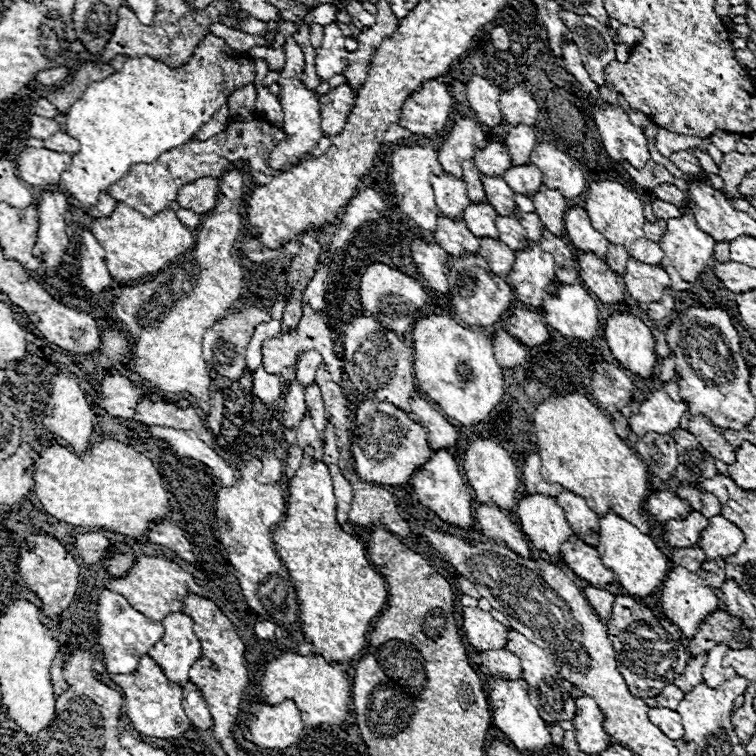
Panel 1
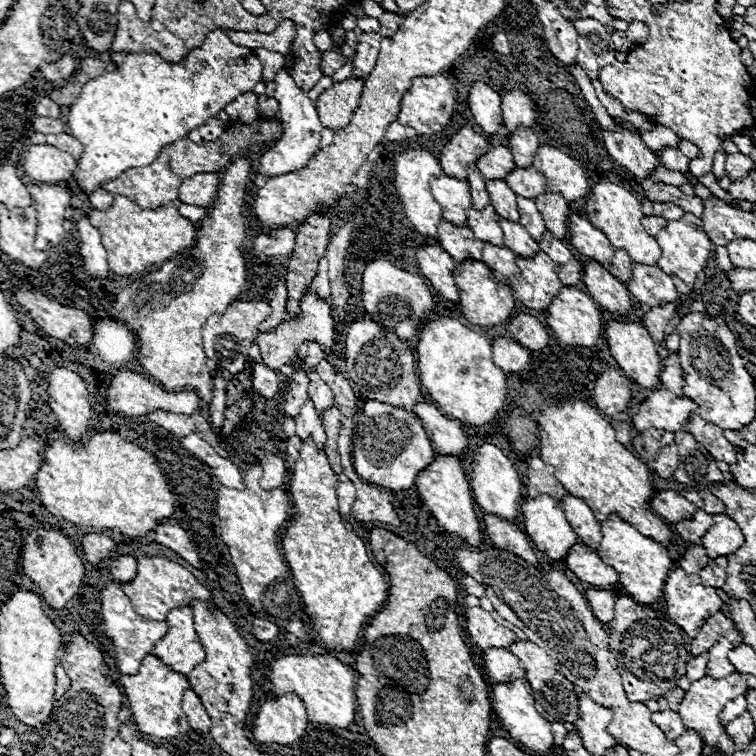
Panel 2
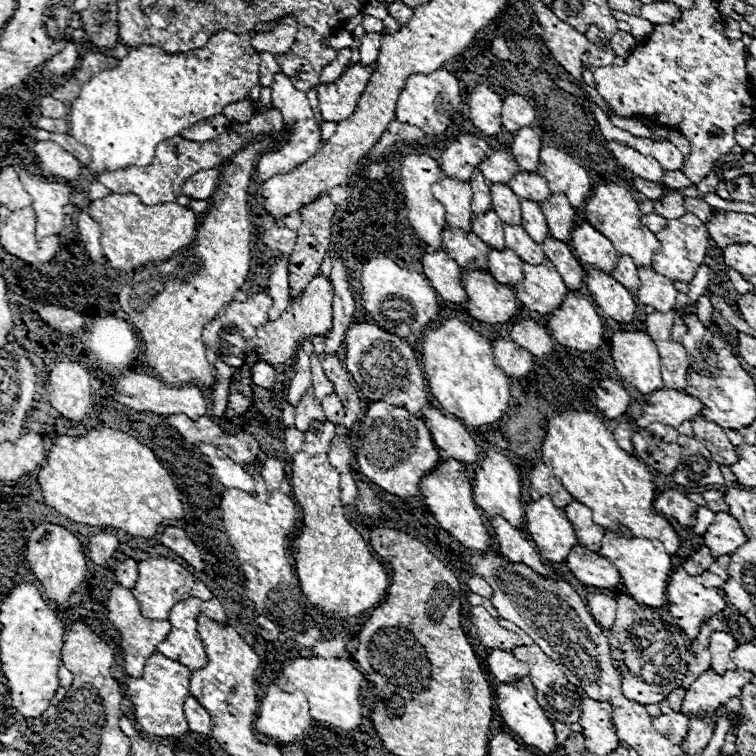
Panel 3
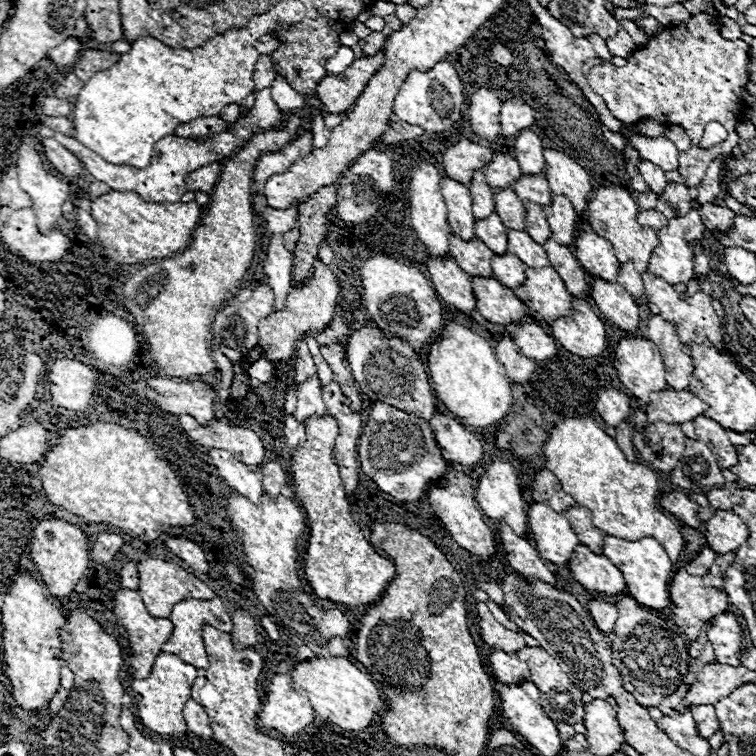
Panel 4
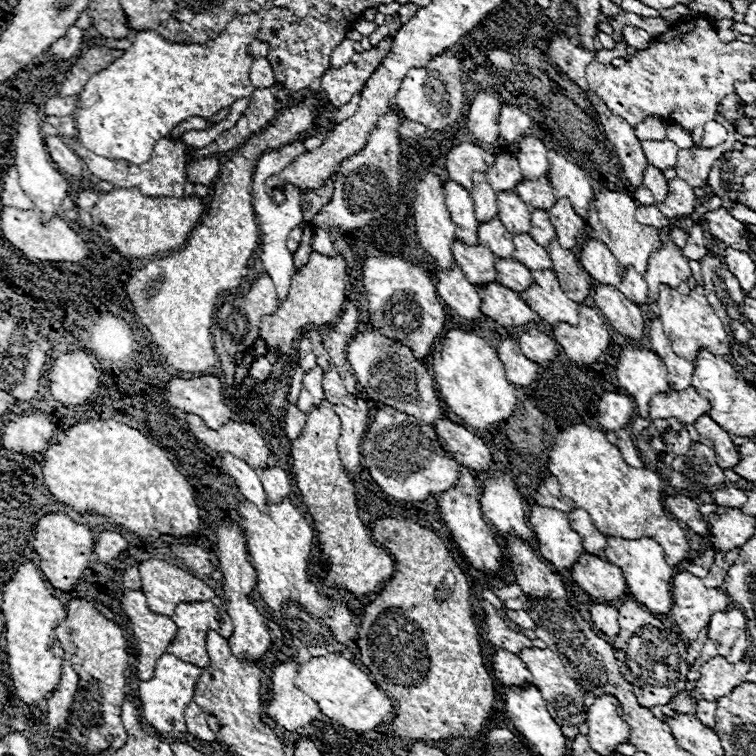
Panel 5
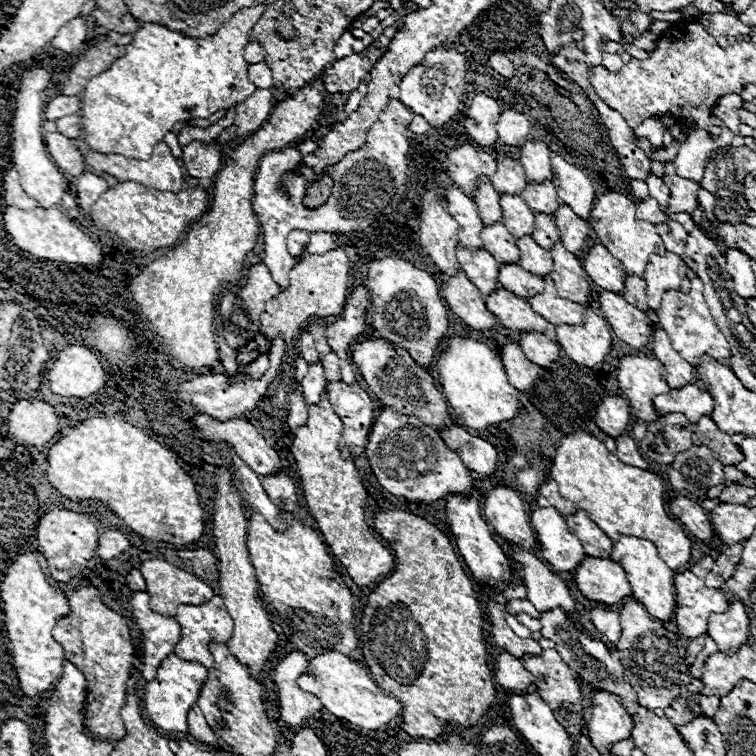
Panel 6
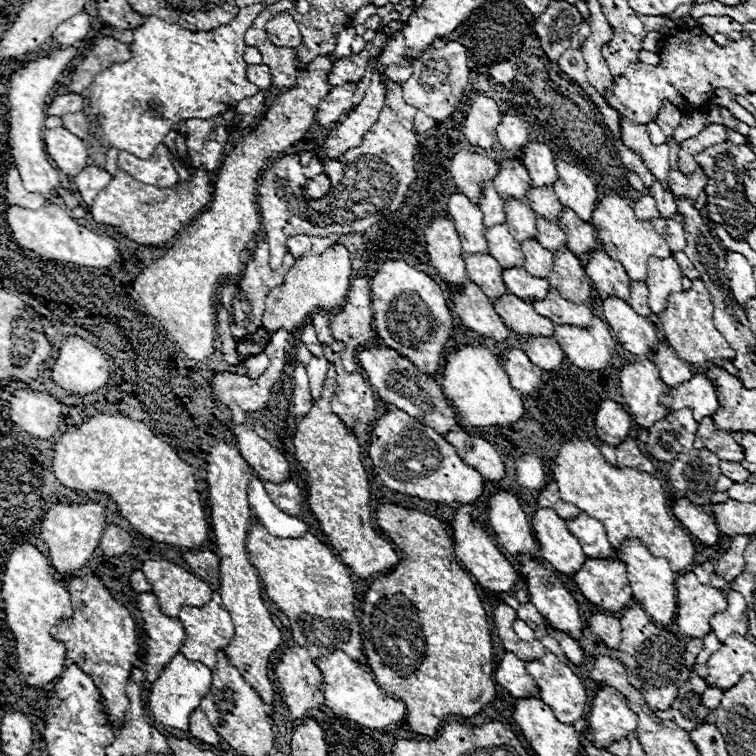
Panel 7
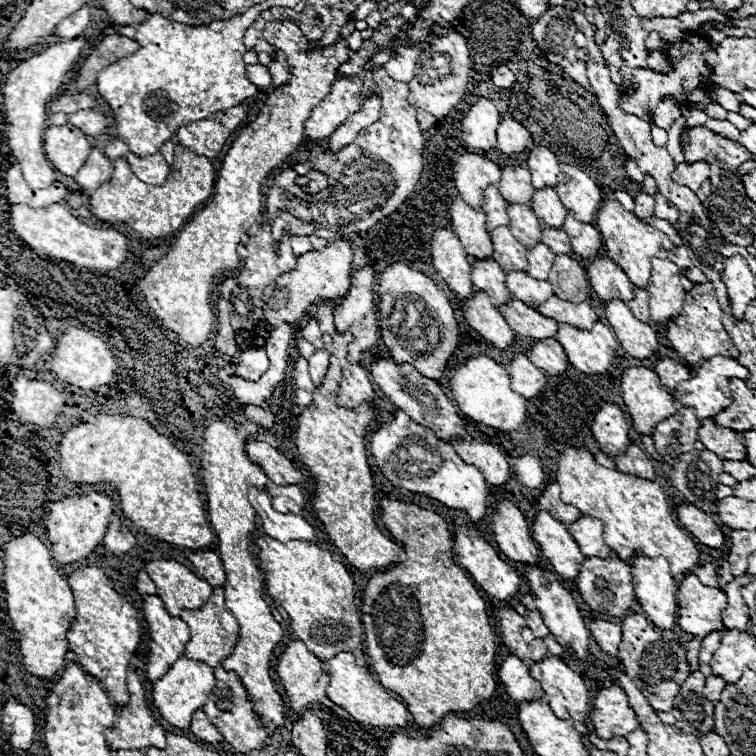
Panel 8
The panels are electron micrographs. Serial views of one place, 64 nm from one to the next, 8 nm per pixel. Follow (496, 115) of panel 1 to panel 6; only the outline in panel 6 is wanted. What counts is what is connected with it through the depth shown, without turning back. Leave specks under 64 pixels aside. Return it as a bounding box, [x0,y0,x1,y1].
[466,94,500,146]

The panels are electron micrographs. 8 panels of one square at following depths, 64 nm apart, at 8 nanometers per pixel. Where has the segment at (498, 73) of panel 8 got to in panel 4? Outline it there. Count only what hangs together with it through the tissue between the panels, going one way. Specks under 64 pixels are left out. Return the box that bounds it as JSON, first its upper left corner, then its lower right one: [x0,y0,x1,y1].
[490,44,512,66]

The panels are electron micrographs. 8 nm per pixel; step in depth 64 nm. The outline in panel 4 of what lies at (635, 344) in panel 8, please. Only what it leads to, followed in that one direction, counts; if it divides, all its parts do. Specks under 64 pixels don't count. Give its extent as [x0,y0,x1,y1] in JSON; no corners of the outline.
[590,278,640,332]

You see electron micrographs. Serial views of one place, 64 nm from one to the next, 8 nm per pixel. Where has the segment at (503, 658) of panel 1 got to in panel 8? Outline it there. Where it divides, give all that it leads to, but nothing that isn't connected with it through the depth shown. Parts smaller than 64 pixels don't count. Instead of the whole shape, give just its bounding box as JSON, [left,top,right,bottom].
[498,654,544,700]

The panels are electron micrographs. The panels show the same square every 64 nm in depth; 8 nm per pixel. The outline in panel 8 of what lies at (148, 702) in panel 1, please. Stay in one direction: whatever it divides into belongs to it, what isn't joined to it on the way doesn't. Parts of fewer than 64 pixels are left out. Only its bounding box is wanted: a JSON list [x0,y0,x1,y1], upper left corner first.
[152,656,216,728]

